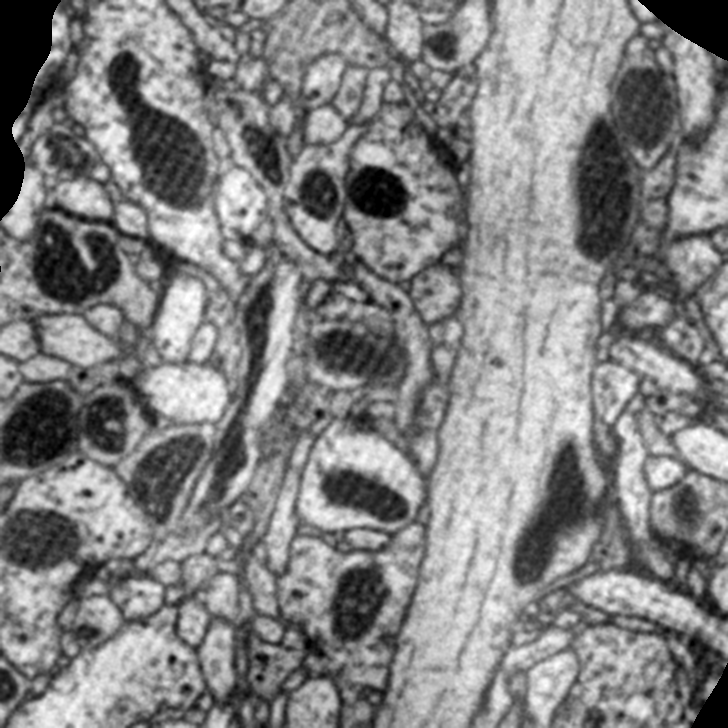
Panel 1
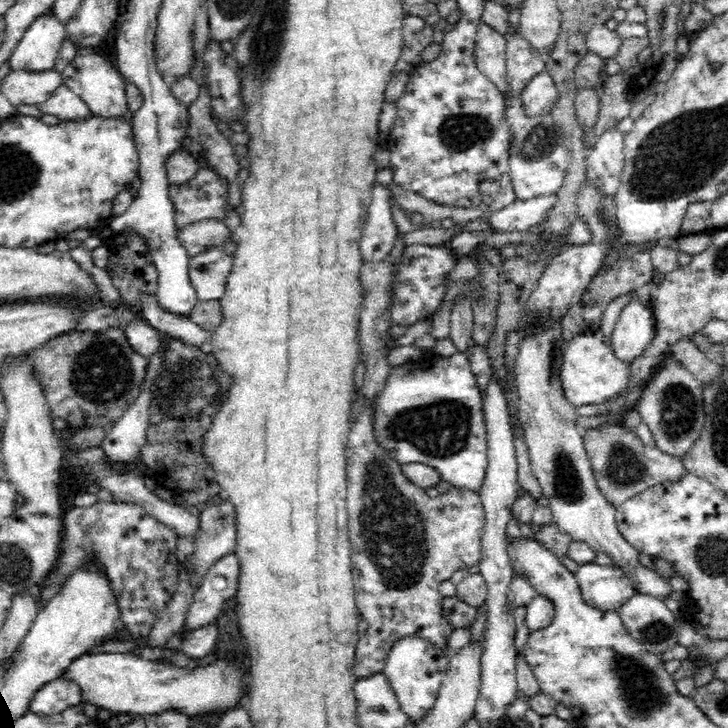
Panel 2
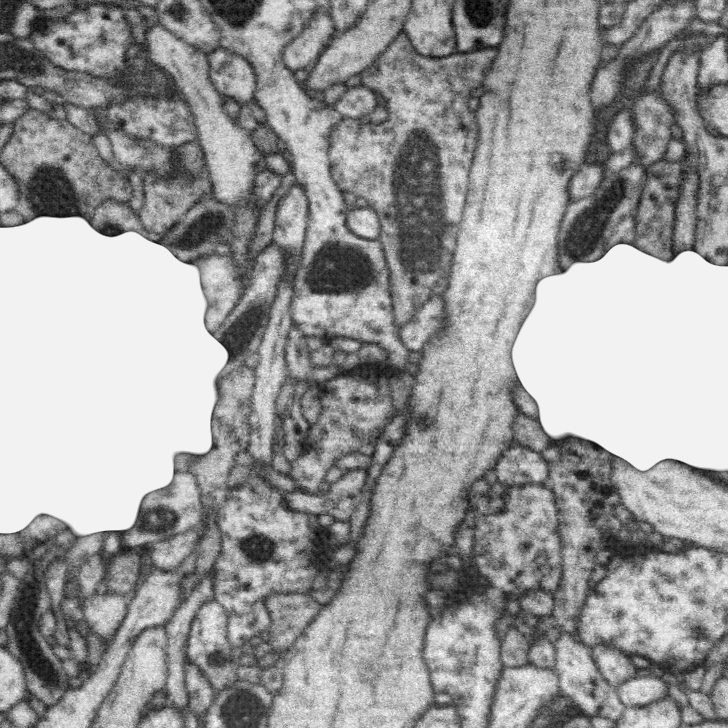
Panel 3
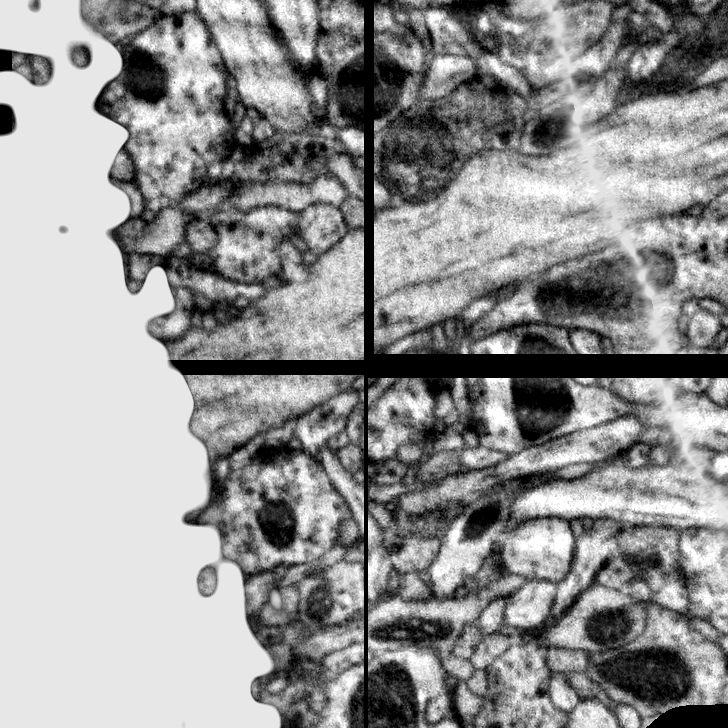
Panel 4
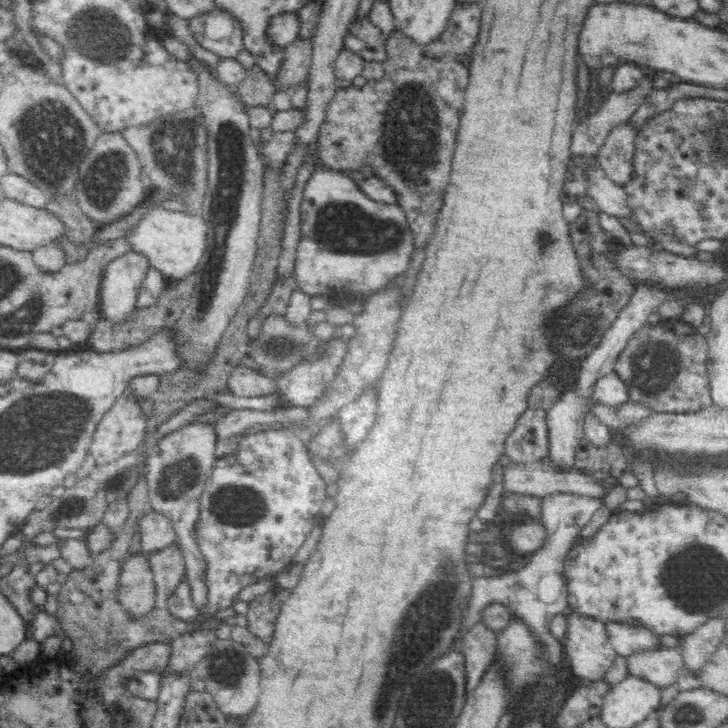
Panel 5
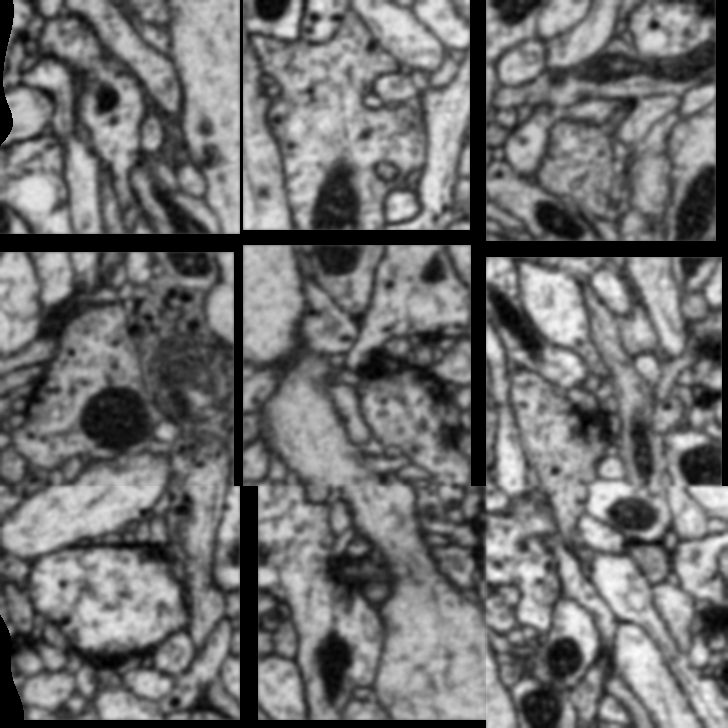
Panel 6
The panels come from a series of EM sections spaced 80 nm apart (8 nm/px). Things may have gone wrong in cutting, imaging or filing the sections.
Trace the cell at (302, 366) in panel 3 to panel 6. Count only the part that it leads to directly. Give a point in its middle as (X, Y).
(463, 364)

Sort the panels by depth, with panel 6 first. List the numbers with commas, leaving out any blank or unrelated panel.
6, 3, 4, 2, 5, 1

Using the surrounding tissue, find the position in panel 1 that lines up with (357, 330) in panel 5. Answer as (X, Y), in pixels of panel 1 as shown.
(403, 403)

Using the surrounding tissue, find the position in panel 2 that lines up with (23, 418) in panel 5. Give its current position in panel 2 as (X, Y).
(698, 165)

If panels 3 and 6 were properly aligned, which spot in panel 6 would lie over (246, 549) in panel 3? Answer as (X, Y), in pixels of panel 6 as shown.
(535, 543)

